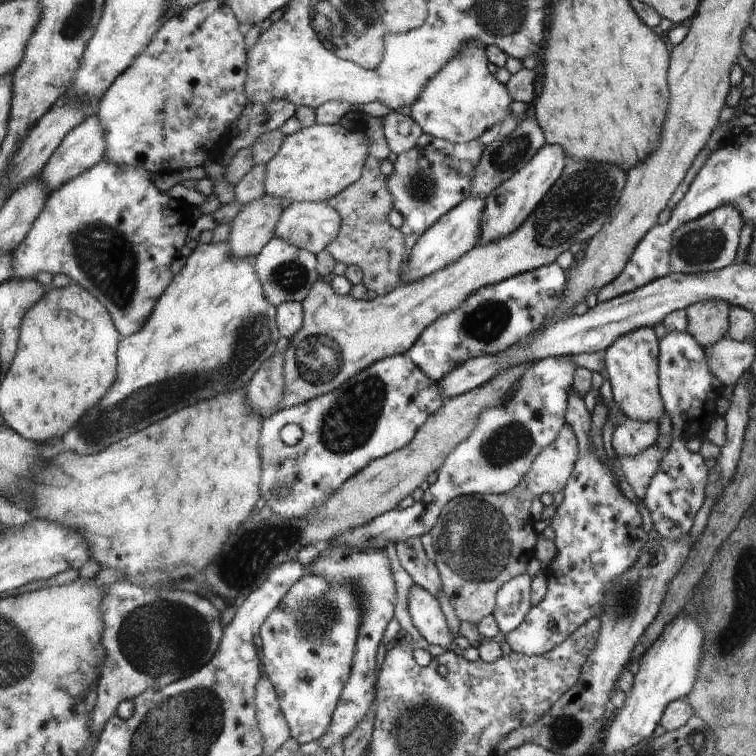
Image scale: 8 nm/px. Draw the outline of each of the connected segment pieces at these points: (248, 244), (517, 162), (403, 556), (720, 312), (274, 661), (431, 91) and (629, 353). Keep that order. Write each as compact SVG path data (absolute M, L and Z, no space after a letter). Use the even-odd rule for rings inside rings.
M265 192L258 200L242 206L230 224L227 242L232 255L239 259L257 255L272 240L284 210L282 201Z
M527 117L525 120L518 120L517 127L504 141L497 140L485 146L481 162L477 164L476 170L472 174L472 196L486 199L505 180L516 175L546 144L545 133L542 132L536 118Z
M420 538L400 541L395 548L402 568L412 576L415 584L437 597L443 590L443 582L436 562L427 557Z
M720 299L698 301L685 308L690 333L702 347L717 343L728 334L728 311L731 305Z
M306 575L289 590L261 628L262 664L277 694L280 708L300 744L319 741L332 722L333 712L353 665L356 641L363 617L363 604L357 590L348 583L329 581L324 575Z
M467 43L463 54L453 59L430 80L416 103L410 108L411 117L424 133L453 143L467 143L479 139L490 127L508 119L512 96L509 90L488 72L484 47Z
M644 327L629 332L615 340L606 349L606 370L610 376L614 401L623 416L643 423L656 423L665 412L663 400L658 394L658 338L653 327Z

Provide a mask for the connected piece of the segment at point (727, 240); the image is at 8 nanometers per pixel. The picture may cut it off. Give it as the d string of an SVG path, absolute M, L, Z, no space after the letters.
M731 204L722 205L708 214L678 227L673 232L669 250L673 273L696 274L717 271L728 267L736 260L738 240L744 218L741 212Z

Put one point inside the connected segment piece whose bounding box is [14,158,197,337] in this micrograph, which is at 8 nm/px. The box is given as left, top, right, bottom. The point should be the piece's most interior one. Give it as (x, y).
(112, 230)

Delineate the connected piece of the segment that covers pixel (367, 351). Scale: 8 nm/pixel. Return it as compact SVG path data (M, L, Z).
M570 159L570 164L566 164L566 176L562 176L562 180L557 180L558 188L554 188L554 192L546 196L546 204L542 204L542 208L538 208L534 216L530 215L530 224L526 224L526 228L518 227L512 235L496 243L483 247L478 245L442 271L415 283L399 284L388 295L378 295L373 300L355 299L349 294L340 295L330 283L318 278L308 296L301 302L304 313L302 328L290 338L284 353L285 396L276 410L325 395L343 385L348 379L352 379L360 371L364 371L366 367L382 359L404 354L416 344L426 328L434 324L439 317L456 311L470 295L482 287L501 283L528 271L536 271L537 268L554 263L558 255L568 251L575 242L592 239L605 226L614 207L620 202L627 178L627 172L615 164Z

